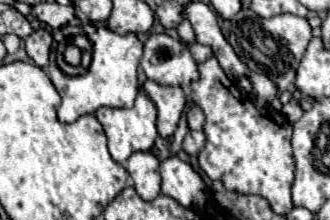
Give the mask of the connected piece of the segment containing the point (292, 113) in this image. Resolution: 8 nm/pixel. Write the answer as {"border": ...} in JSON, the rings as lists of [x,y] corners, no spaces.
{"border":[[[292,90],[292,100],[288,104],[284,104],[282,112],[284,112],[284,116],[288,118],[290,124],[294,124],[302,116],[302,108],[300,108],[300,102],[302,100],[314,100],[314,98],[306,98],[306,96],[302,96],[302,92]]]}

